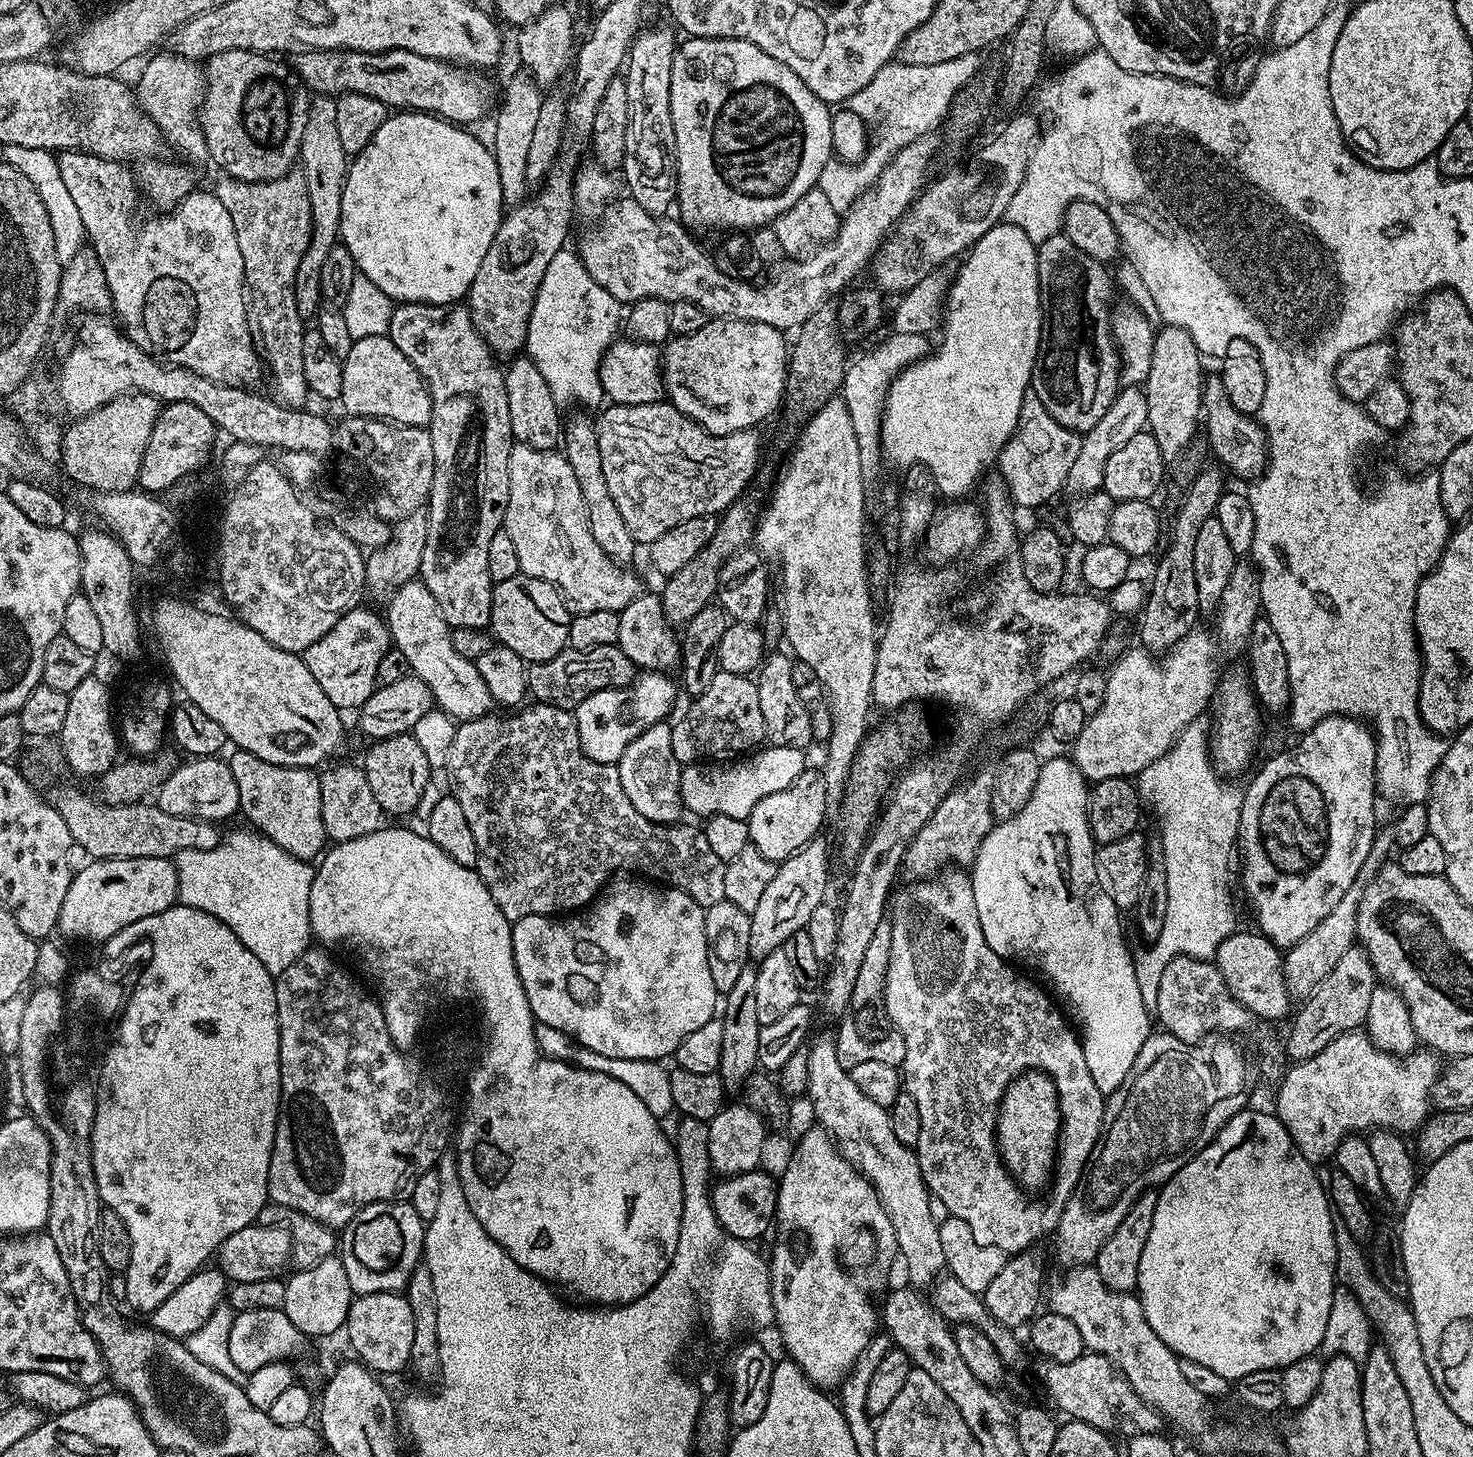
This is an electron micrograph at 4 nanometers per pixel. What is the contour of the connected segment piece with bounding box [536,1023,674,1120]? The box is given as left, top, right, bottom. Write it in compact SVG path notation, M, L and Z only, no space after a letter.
M541 1023L536 1025L536 1039L539 1041L541 1053L549 1056L551 1060L565 1060L567 1064L575 1064L578 1068L610 1074L612 1078L617 1078L620 1082L629 1086L638 1098L641 1098L642 1102L646 1104L646 1108L657 1119L663 1119L664 1115L673 1113L673 1095L670 1087L669 1069L664 1068L665 1065L662 1065L659 1061L606 1058L606 1054L594 1054L594 1050L582 1046L577 1040L570 1038L570 1034L562 1034L560 1028L546 1026Z

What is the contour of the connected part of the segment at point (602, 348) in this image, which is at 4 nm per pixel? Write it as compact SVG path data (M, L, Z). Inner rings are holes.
M565 246L558 254L554 254L550 266L546 266L546 274L542 274L542 286L538 286L538 294L534 298L534 310L530 314L524 348L534 366L538 366L542 378L546 378L546 386L550 386L550 394L554 394L554 402L561 410L568 410L573 406L593 410L596 407L599 409L606 400L600 381L600 363L621 331L622 305L614 298L614 294L610 294L610 290L602 290L602 286L598 286L598 282L590 278L579 255L573 249L571 252L570 248Z

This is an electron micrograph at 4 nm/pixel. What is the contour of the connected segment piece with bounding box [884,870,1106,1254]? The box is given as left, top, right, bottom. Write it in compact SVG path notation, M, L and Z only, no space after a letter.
M944 870L939 873L935 878L929 878L919 882L909 883L909 888L904 888L895 893L890 900L890 919L887 921L890 926L890 966L886 970L886 986L884 987L884 1013L890 1018L890 1022L894 1027L900 1031L900 1038L902 1041L902 1047L904 1049L904 1063L902 1065L902 1088L910 1094L910 1098L914 1098L914 1103L918 1106L918 1114L922 1117L922 1134L918 1134L918 1142L914 1149L916 1157L918 1158L918 1166L922 1170L922 1178L924 1184L928 1187L931 1195L942 1198L942 1203L946 1205L946 1210L949 1216L957 1216L962 1218L962 1222L966 1222L966 1226L970 1226L970 1234L974 1234L974 1238L982 1246L994 1246L998 1250L1002 1250L1006 1254L1015 1254L1018 1252L1029 1251L1033 1247L1032 1243L1035 1240L1040 1240L1044 1235L1051 1233L1055 1229L1056 1221L1058 1219L1058 1208L1057 1205L1043 1204L1040 1200L1028 1200L1029 1193L1025 1189L1021 1188L1019 1184L1013 1180L1012 1175L1008 1173L1007 1168L1004 1167L1004 1162L1000 1158L1000 1149L996 1146L996 1116L1000 1112L1000 1103L1002 1098L1006 1094L1008 1085L1012 1083L1016 1077L1023 1074L1023 1072L1031 1072L1033 1069L1037 1072L1044 1072L1054 1082L1054 1086L1058 1090L1058 1098L1060 1099L1060 1139L1058 1141L1058 1156L1061 1161L1064 1160L1077 1160L1077 1162L1083 1162L1090 1158L1090 1154L1094 1150L1094 1146L1098 1142L1100 1137L1100 1131L1104 1125L1104 1106L1106 1103L1106 1093L1102 1090L1098 1090L1098 1086L1094 1083L1094 1078L1090 1075L1090 1070L1086 1067L1086 1054L1084 1053L1084 1046L1080 1042L1079 1035L1070 1027L1069 1021L1066 1019L1065 1013L1061 1011L1059 1007L1054 1003L1053 997L1049 995L1047 991L1035 979L1027 980L1024 975L1021 974L1009 961L1003 960L998 954L994 954L994 950L990 950L990 946L986 946L986 938L982 938L982 926L978 922L978 906L974 906L974 890L972 889L972 877L967 871L964 870Z

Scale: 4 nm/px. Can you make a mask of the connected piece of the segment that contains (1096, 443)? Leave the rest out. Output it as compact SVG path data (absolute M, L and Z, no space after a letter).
M1123 387L1114 398L1110 410L1106 410L1106 414L1102 414L1102 419L1090 431L1083 433L1080 453L1078 458L1074 458L1074 466L1070 466L1067 491L1076 492L1075 494L1101 491L1106 478L1106 461L1109 460L1110 454L1114 454L1120 447L1126 446L1126 442L1130 442L1130 438L1134 438L1134 434L1145 431L1147 426L1148 411L1143 387Z

